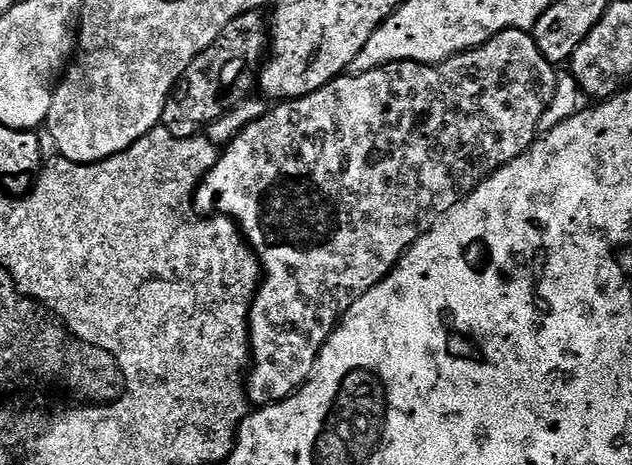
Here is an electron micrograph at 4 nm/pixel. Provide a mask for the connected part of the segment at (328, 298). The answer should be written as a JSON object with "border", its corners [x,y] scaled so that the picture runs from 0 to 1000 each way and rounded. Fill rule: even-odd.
{"border":[[[807,60],[797,69],[790,69],[780,82],[774,82],[766,90],[759,103],[745,103],[741,112],[726,112],[722,120],[714,120],[698,138],[661,138],[652,129],[633,129],[628,138],[611,138],[601,146],[592,146],[582,155],[563,155],[560,159],[544,159],[533,163],[530,170],[521,174],[516,185],[505,189],[495,202],[478,206],[468,215],[456,215],[453,219],[441,219],[434,226],[430,241],[422,241],[418,249],[405,254],[399,267],[391,267],[366,303],[359,310],[359,320],[354,316],[347,329],[347,344],[328,370],[328,381],[315,394],[315,404],[309,413],[309,428],[305,432],[305,447],[315,460],[345,460],[358,465],[359,471],[372,475],[380,501],[388,510],[396,535],[403,544],[403,557],[413,570],[415,602],[403,630],[403,643],[397,647],[397,677],[394,682],[394,794],[397,802],[389,802],[388,809],[388,849],[399,871],[415,873],[418,869],[437,869],[440,860],[448,860],[454,852],[462,852],[465,843],[472,843],[475,834],[484,826],[486,815],[492,809],[492,798],[498,791],[498,770],[505,763],[505,755],[511,748],[525,714],[530,710],[530,699],[541,688],[543,680],[555,665],[559,649],[565,649],[578,634],[589,615],[589,600],[581,598],[571,585],[571,538],[584,538],[584,546],[590,555],[597,555],[606,563],[616,566],[616,572],[623,572],[631,566],[631,557],[642,546],[650,527],[663,518],[669,510],[669,501],[682,492],[682,484],[690,480],[696,469],[707,462],[707,454],[717,441],[726,437],[741,413],[747,413],[755,398],[766,387],[769,378],[777,376],[790,361],[799,359],[805,346],[815,344],[824,329],[828,329],[840,308],[850,297],[850,282],[847,273],[853,267],[853,256],[859,249],[859,239],[866,232],[866,213],[878,198],[878,155],[880,148],[872,135],[864,129],[856,116],[856,108],[847,95],[847,80],[839,67],[826,60]]]}

